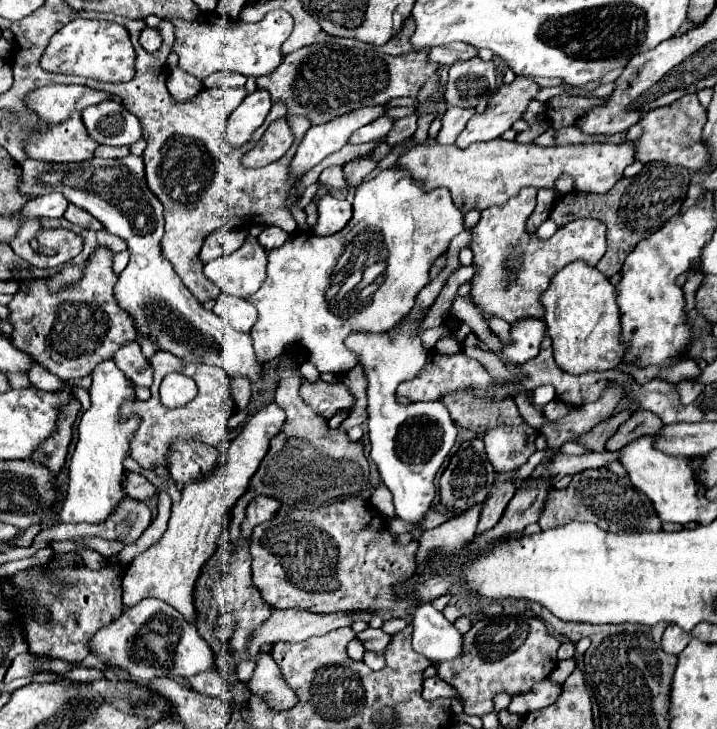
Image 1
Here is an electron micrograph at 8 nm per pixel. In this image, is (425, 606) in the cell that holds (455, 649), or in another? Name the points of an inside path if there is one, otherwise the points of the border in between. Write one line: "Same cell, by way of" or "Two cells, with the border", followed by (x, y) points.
Same cell, by way of (431, 632)

